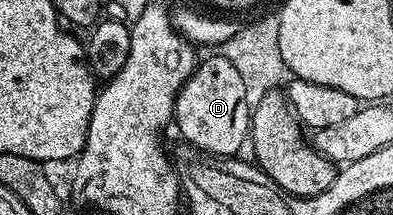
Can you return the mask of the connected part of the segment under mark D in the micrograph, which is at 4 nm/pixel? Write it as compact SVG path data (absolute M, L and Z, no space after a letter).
M216 52L213 53L213 58L208 58L197 65L196 71L190 76L190 80L186 80L186 84L178 92L176 97L176 113L174 115L174 126L175 129L180 129L180 134L189 142L190 145L196 146L195 148L199 153L202 154L214 154L218 158L226 158L229 156L239 155L241 152L240 149L245 149L246 143L250 138L250 107L248 101L246 100L246 84L242 84L242 75L238 73L238 68L234 68L234 64L230 64L230 60L226 60L223 54Z

